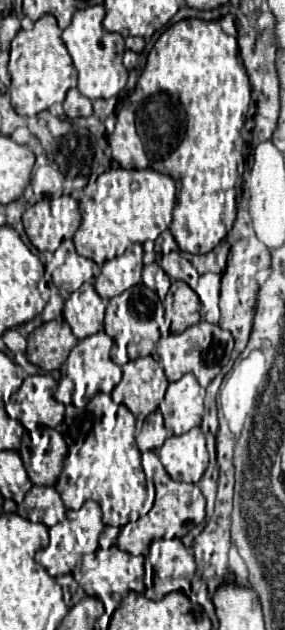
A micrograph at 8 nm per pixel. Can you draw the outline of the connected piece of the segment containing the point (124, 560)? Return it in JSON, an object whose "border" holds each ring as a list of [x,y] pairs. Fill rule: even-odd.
{"border":[[[111,546],[109,550],[99,548],[93,554],[83,556],[83,560],[75,567],[72,575],[89,596],[99,598],[103,602],[107,614],[113,614],[119,602],[129,592],[139,592],[139,594],[145,592],[145,586],[143,586],[144,561],[144,556],[123,552],[117,546]]]}

